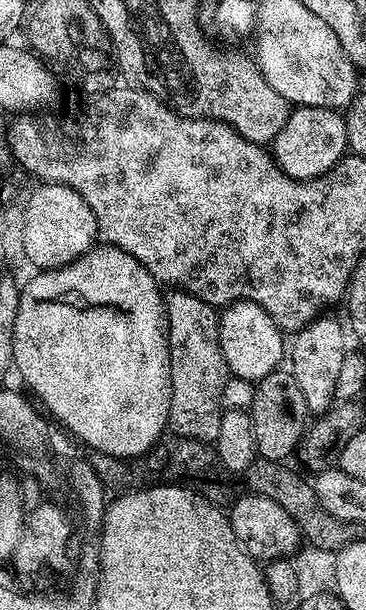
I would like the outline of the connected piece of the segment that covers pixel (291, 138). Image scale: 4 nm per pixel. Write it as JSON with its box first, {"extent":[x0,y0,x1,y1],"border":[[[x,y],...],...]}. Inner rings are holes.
{"extent":[271,106,348,182],"border":[[[298,106],[290,109],[287,124],[283,124],[279,136],[274,138],[271,143],[271,153],[273,159],[277,162],[278,168],[284,174],[297,178],[301,182],[306,182],[308,178],[323,176],[340,158],[346,157],[348,145],[345,120],[338,111],[315,108],[314,106]]]}

